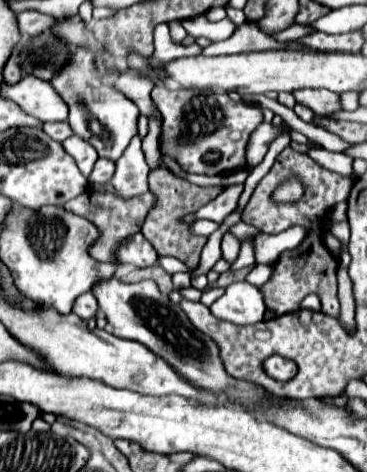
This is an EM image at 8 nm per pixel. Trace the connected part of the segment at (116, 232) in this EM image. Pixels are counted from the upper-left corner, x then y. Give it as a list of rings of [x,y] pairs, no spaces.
[[[85,191],[83,195],[79,195],[77,199],[71,199],[69,203],[65,203],[67,211],[73,211],[85,219],[89,219],[91,223],[95,223],[101,229],[101,239],[91,247],[91,255],[97,261],[107,261],[107,263],[119,263],[115,257],[115,249],[131,235],[141,231],[141,225],[147,217],[147,213],[153,209],[155,205],[155,195],[151,191],[131,197],[131,199],[121,199],[117,195],[111,193],[101,193],[101,191]]]

